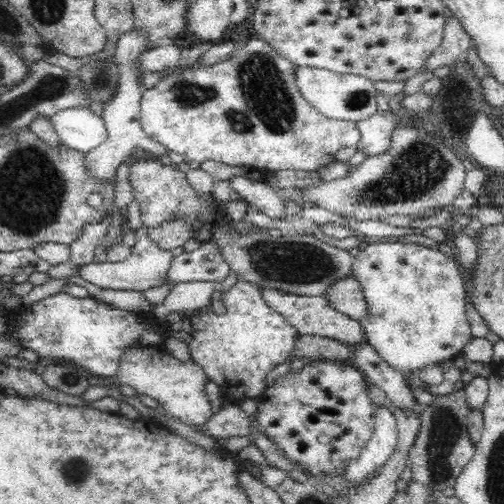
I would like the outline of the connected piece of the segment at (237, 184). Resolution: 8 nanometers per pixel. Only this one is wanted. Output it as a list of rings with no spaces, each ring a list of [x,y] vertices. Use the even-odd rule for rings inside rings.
[[[238,174],[226,180],[232,190],[236,191],[242,199],[250,202],[253,209],[259,210],[270,218],[285,216],[284,203],[265,180],[253,181]]]

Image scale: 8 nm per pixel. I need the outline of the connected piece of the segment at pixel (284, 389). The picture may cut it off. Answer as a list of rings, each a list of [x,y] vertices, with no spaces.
[[[314,360],[306,362],[302,368],[298,371],[288,371],[280,380],[276,379],[267,384],[266,388],[262,390],[261,394],[256,398],[258,402],[257,409],[254,413],[254,419],[256,419],[256,425],[260,427],[260,432],[266,435],[274,444],[278,445],[278,449],[282,451],[282,455],[295,466],[293,470],[300,471],[303,475],[307,477],[306,480],[314,481],[315,486],[327,486],[326,483],[322,481],[323,476],[340,475],[344,476],[346,474],[346,468],[348,468],[348,463],[358,460],[358,455],[361,455],[361,450],[363,446],[370,440],[371,434],[375,429],[375,422],[373,419],[373,410],[374,404],[370,400],[368,390],[368,380],[365,378],[365,375],[362,371],[357,370],[353,366],[348,366],[344,361],[334,360]]]

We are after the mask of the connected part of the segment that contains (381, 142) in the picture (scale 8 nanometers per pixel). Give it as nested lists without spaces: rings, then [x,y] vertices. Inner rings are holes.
[[[371,116],[358,122],[358,129],[361,133],[361,139],[357,150],[364,152],[366,156],[382,154],[390,146],[390,135],[396,127],[394,116]]]

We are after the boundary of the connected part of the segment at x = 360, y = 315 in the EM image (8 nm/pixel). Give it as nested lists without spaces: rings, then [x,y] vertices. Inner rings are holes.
[[[344,277],[330,286],[326,295],[331,308],[361,321],[367,317],[367,302],[354,277]]]

